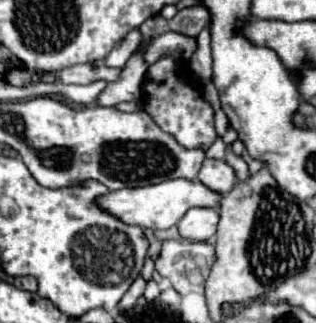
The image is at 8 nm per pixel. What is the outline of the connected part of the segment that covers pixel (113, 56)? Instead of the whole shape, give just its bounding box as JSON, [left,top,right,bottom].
[104,29,142,67]

